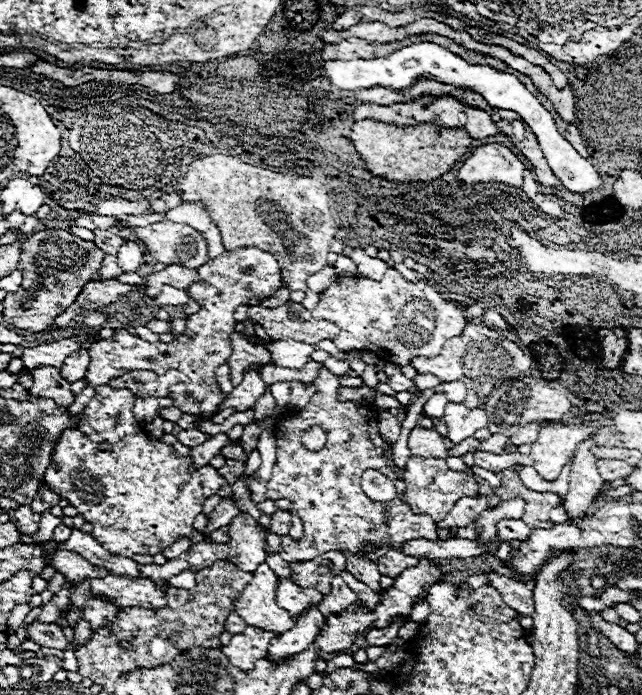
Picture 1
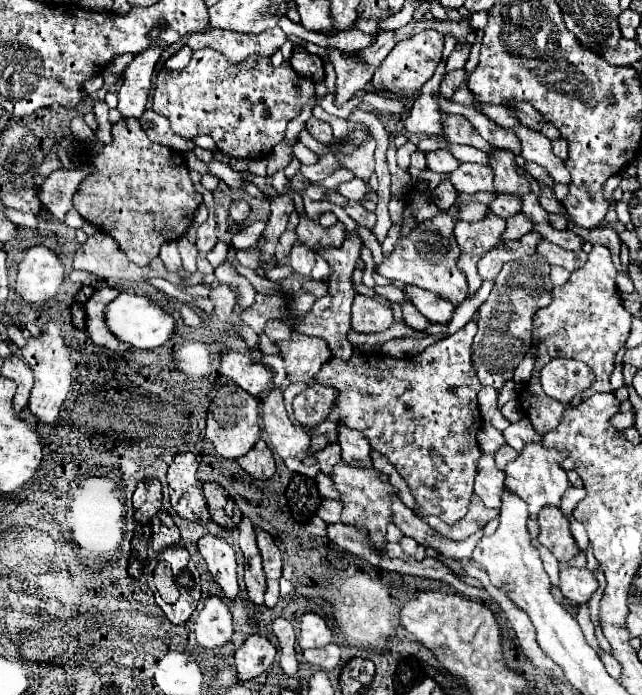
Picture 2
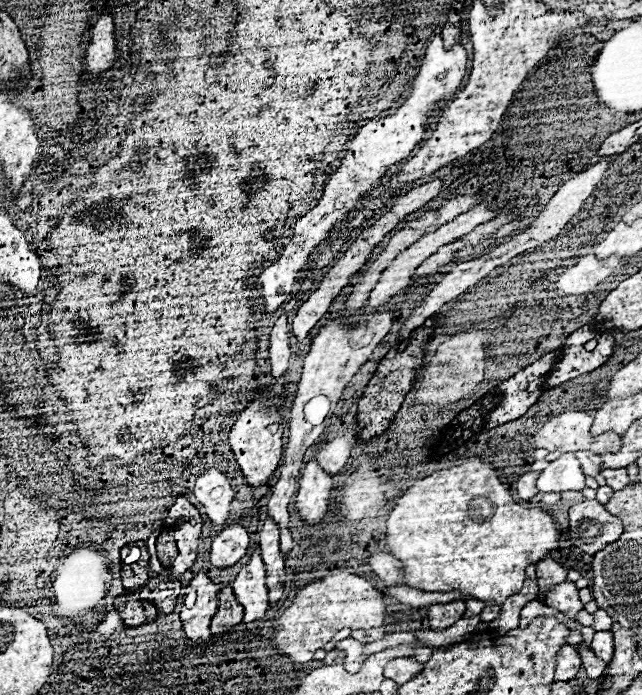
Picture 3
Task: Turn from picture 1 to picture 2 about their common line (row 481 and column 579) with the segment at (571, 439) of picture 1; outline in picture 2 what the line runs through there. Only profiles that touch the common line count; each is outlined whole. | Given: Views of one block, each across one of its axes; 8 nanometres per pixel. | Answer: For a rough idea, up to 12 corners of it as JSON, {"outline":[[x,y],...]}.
{"outline":[[558,508],[538,514],[538,542],[560,564],[580,554],[570,524]]}

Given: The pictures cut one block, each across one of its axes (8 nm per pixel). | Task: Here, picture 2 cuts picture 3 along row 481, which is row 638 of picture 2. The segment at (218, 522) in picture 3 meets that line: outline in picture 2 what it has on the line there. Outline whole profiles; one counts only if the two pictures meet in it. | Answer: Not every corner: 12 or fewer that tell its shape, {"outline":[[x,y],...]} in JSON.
{"outline":[[210,596],[194,620],[200,642],[228,642],[232,616]]}

